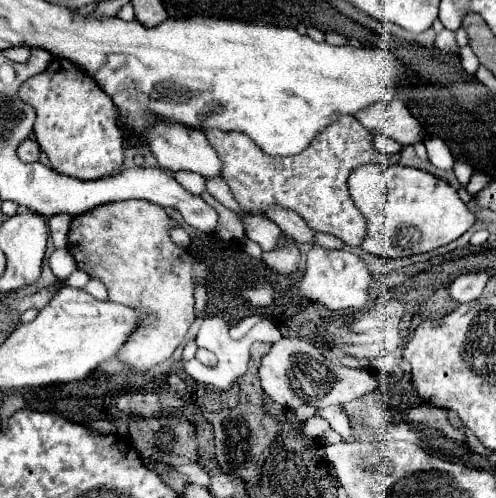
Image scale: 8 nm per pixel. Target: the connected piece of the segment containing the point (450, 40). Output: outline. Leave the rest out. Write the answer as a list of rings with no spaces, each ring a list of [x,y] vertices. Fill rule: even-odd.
[[[446,28],[436,36],[436,46],[438,46],[442,52],[450,52],[450,54],[460,52],[460,48],[458,48],[458,44],[456,44],[456,34],[450,32],[450,30],[446,30]]]

